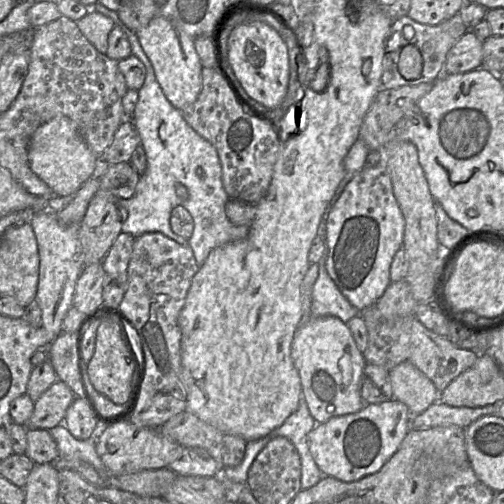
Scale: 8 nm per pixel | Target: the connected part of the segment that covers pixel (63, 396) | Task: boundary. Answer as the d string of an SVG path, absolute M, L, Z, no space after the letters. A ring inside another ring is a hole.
M57 380L35 402L33 414L25 425L27 429L50 430L64 418L75 399L73 391Z

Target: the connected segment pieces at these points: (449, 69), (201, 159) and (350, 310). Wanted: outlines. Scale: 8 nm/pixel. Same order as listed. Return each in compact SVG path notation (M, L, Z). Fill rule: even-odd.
M467 31L449 50L444 73L467 73L483 67L483 40Z
M97 3L93 6L97 12L111 18L126 34L131 53L144 65L146 75L142 87L138 90L138 102L130 119L139 136L140 144L146 154L147 167L139 177L134 195L129 199L119 199L119 206L127 217L122 225L122 232L135 238L148 233L160 232L182 246L190 246L196 262L201 266L210 252L224 244L245 239L249 227L235 225L225 213L225 205L230 199L222 185L222 168L216 149L184 120L181 111L176 109L165 97L158 84L153 67L145 55L139 40L118 17L117 12ZM176 184L182 184L188 191L188 198L182 200L176 193ZM183 206L192 216L193 233L189 239L173 232L170 215L174 207Z
M325 259L319 261L319 274L312 291L312 316L334 316L344 323L359 315L354 307L340 292L325 268Z

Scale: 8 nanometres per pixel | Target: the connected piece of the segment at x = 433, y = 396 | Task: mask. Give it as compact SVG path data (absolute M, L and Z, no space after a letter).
M405 361L388 371L393 398L404 403L412 415L424 412L438 401L434 383L411 362Z

